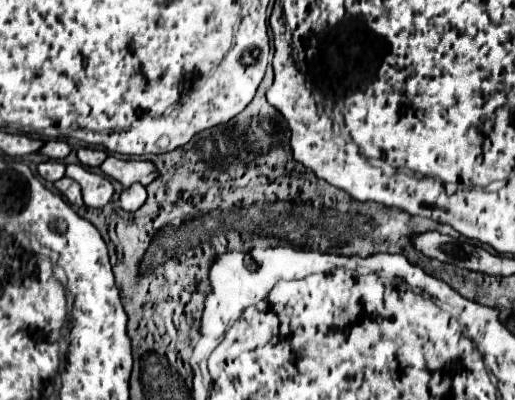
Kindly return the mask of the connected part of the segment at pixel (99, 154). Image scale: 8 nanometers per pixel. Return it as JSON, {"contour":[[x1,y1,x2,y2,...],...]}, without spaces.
{"contour":[[81,148,81,150,77,150,77,156,79,156,81,164,91,166,91,168,99,168,101,162,105,162,107,152,103,152,103,150,95,150,95,148]]}

